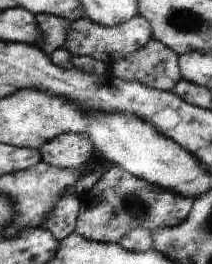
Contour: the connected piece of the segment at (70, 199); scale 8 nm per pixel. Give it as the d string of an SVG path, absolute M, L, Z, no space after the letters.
M72 190L68 195L60 198L56 209L47 218L43 225L58 241L66 239L72 232L78 229L78 217L80 213L80 200Z

